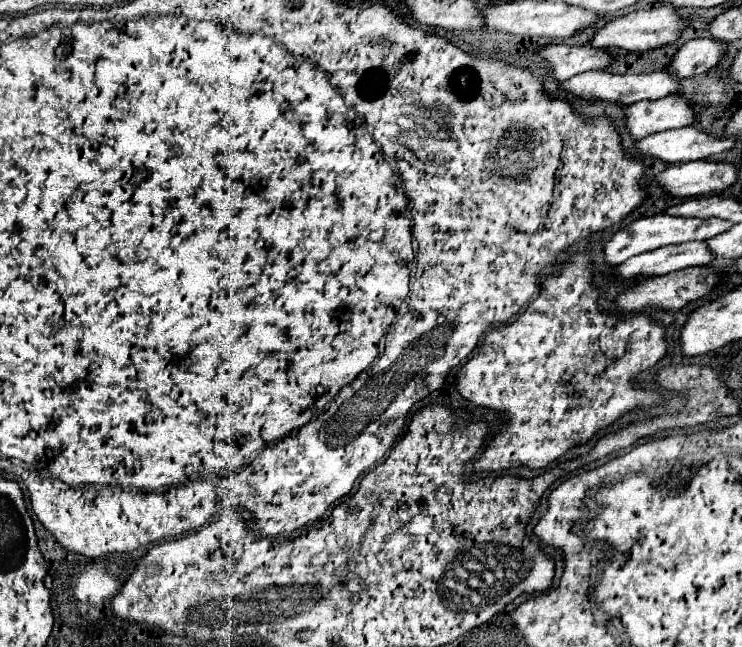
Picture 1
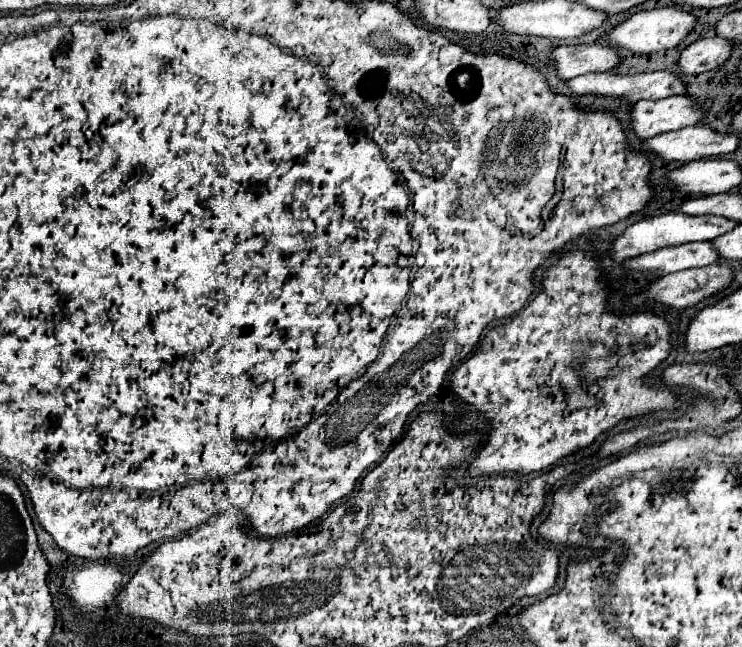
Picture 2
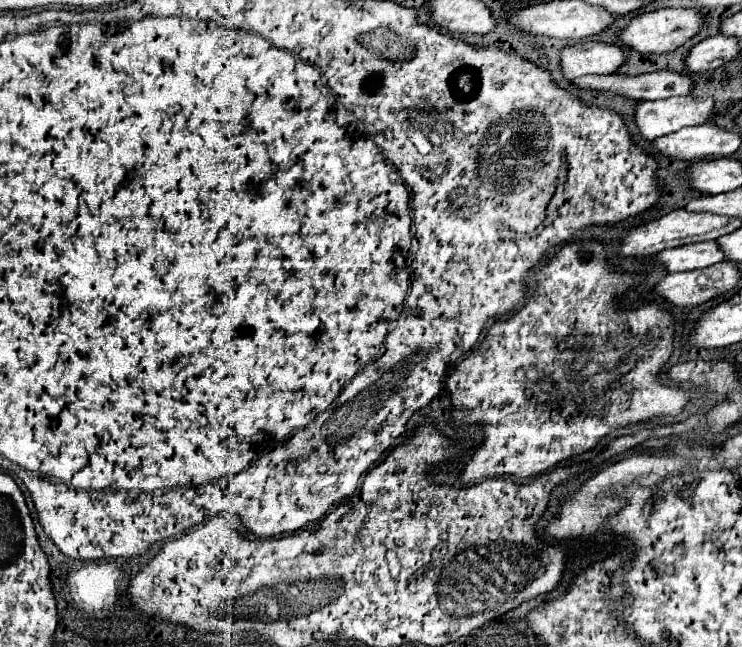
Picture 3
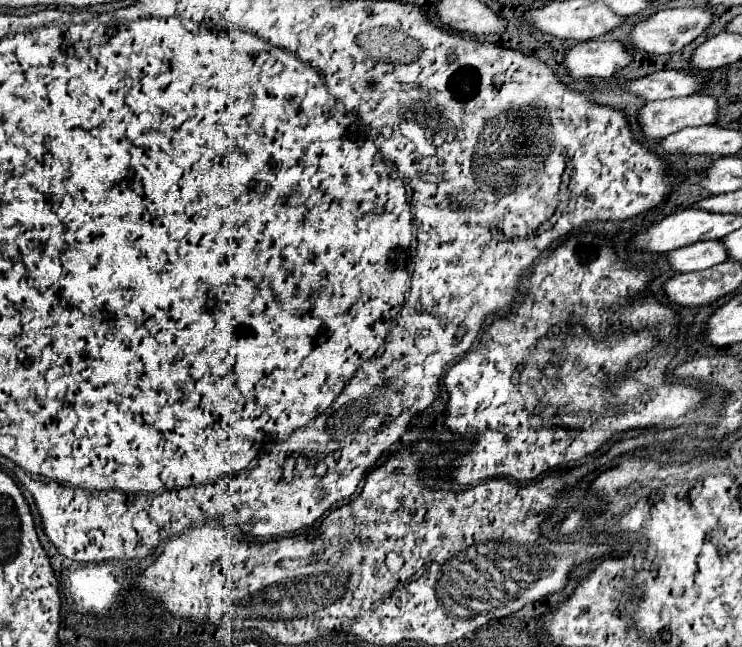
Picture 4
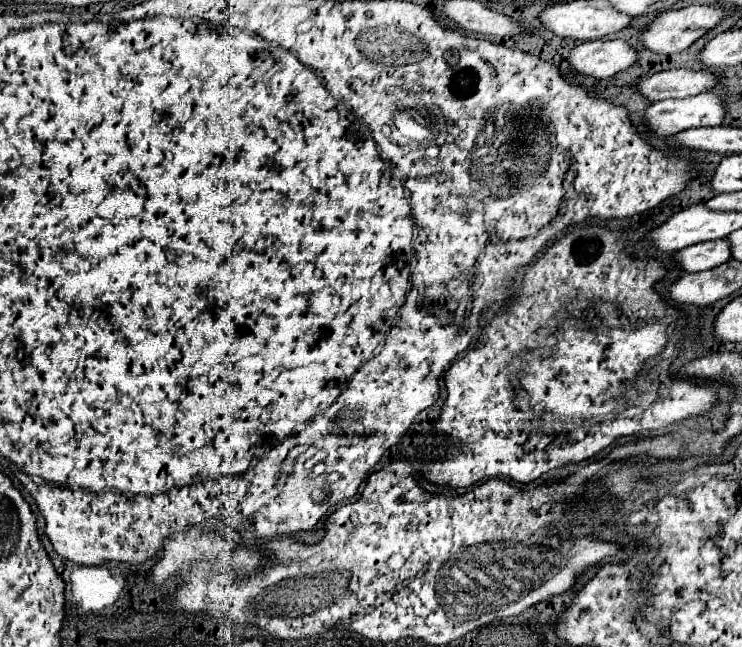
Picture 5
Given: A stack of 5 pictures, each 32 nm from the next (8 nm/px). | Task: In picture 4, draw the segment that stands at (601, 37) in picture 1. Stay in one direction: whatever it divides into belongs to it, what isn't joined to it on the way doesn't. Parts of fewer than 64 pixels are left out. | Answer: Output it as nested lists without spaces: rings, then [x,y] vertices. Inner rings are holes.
[[[676,8],[676,10],[660,10],[648,20],[636,24],[630,32],[632,42],[642,52],[652,54],[674,54],[680,52],[684,46],[688,46],[692,40],[696,40],[710,24],[714,22],[714,12],[710,8]]]

